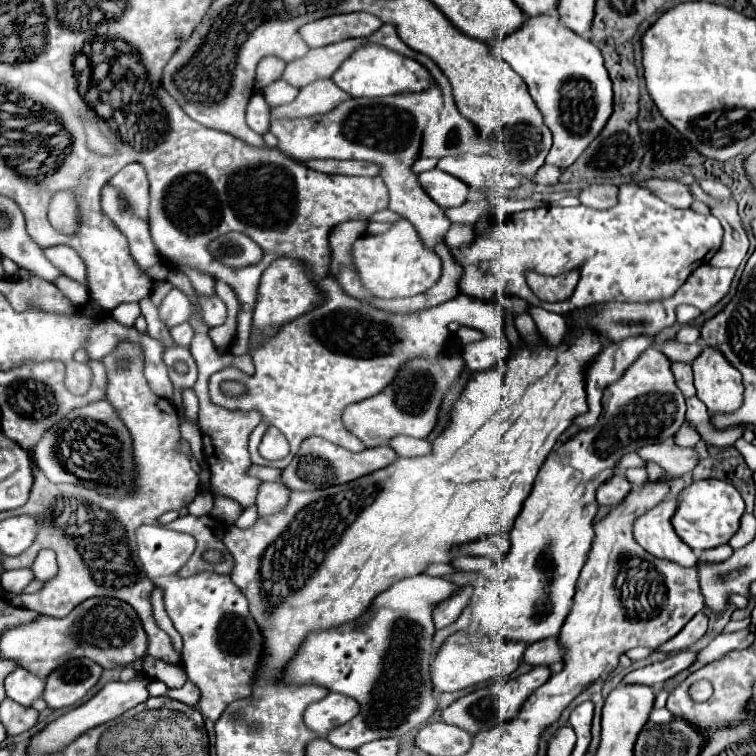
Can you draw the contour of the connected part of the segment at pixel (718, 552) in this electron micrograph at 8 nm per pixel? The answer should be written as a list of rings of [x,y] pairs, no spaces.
[[[718,546],[718,548],[710,548],[698,554],[698,564],[700,562],[708,562],[708,564],[718,564],[722,560],[726,560],[732,554],[730,546]]]

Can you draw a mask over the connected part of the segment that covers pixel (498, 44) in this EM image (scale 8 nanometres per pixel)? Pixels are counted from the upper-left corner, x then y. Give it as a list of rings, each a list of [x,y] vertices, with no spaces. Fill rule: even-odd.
[[[554,14],[530,16],[518,32],[494,40],[490,46],[494,56],[506,60],[510,68],[524,78],[530,96],[554,136],[546,162],[558,168],[570,166],[598,136],[612,112],[612,82],[604,68],[600,50],[588,38],[566,28]],[[570,80],[572,88],[566,88],[564,84]]]

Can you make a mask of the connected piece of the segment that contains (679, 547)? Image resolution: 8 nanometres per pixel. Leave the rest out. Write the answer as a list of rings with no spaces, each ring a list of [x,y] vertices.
[[[662,500],[634,520],[634,540],[652,556],[666,558],[680,566],[694,566],[696,554],[676,536],[670,518],[676,510],[676,500]]]

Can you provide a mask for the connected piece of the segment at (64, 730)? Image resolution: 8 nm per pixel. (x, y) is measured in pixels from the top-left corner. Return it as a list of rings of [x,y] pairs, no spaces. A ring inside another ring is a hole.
[[[138,672],[132,680],[128,682],[122,682],[122,680],[116,680],[116,682],[108,682],[96,696],[92,696],[86,704],[78,706],[78,708],[72,708],[70,712],[66,712],[64,716],[56,718],[54,722],[50,722],[40,734],[32,736],[30,740],[30,748],[36,750],[36,752],[56,752],[60,748],[64,748],[66,744],[70,744],[74,738],[78,738],[82,732],[98,726],[98,724],[104,724],[104,722],[110,722],[114,720],[116,716],[124,714],[126,710],[134,708],[136,704],[148,700],[148,684],[150,684],[150,678],[144,678],[142,672]]]

